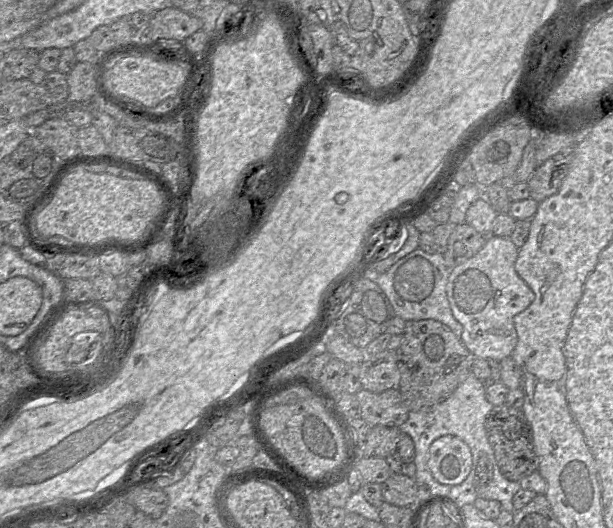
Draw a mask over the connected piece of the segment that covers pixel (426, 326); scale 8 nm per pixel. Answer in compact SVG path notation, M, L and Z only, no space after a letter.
M433 319L405 322L402 343L396 349L400 375L397 388L408 409L419 411L449 397L470 372L474 357L447 325Z

